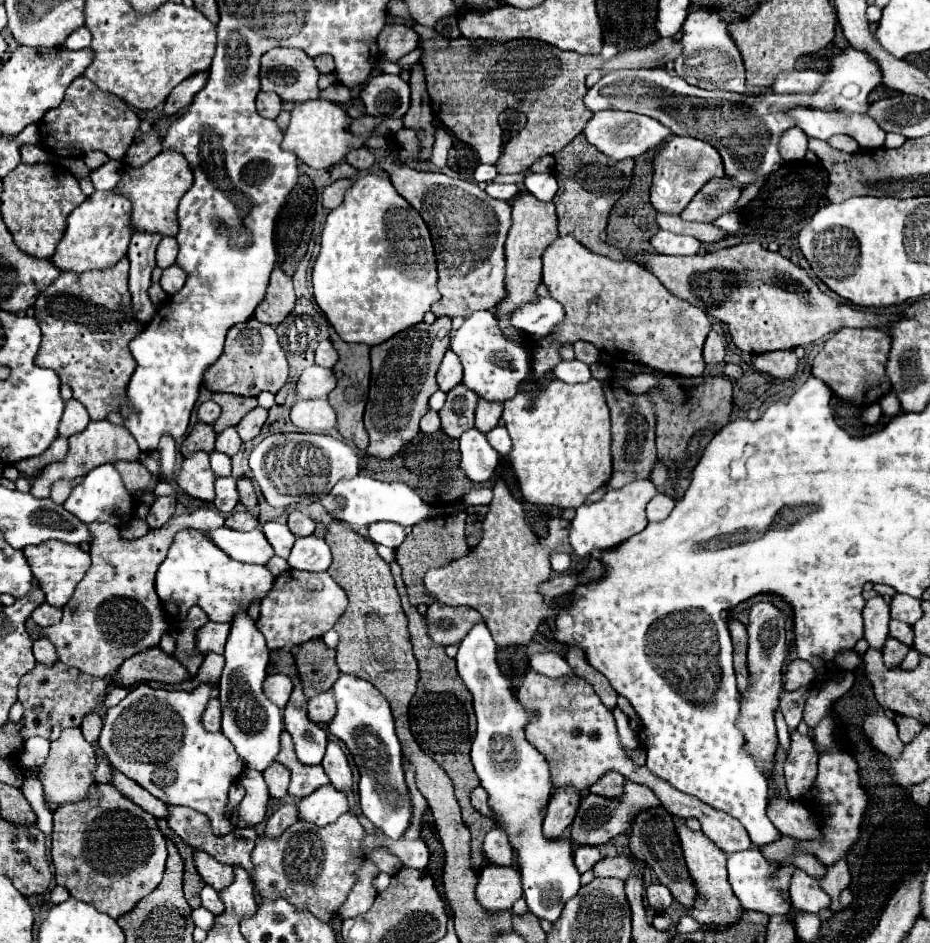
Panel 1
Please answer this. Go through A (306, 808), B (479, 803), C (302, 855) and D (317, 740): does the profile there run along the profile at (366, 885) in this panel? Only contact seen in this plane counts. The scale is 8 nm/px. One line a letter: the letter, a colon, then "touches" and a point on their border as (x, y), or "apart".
A: apart
B: apart
C: touches (351, 886)
D: apart

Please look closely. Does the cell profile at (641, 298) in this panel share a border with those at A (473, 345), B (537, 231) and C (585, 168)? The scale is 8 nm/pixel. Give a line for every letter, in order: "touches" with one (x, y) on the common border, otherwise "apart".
A: touches (532, 360)
B: touches (542, 260)
C: touches (591, 250)

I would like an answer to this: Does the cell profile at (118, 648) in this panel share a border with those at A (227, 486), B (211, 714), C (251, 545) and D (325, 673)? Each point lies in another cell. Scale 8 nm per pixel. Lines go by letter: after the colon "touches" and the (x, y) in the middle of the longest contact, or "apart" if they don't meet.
A: touches (217, 510)
B: apart
C: touches (215, 527)
D: apart

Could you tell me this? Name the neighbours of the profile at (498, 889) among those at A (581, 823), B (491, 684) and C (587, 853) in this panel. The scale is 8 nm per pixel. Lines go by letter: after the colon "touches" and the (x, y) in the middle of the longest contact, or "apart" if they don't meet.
A: apart
B: touches (520, 878)
C: apart

